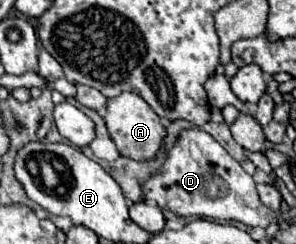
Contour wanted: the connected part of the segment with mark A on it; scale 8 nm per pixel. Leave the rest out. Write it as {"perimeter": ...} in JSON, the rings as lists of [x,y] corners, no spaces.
{"perimeter":[[[121,93],[119,97],[109,99],[105,123],[107,123],[109,135],[115,141],[119,153],[123,157],[129,157],[135,161],[155,159],[159,149],[163,147],[163,139],[167,135],[165,127],[161,123],[161,117],[157,117],[157,113],[153,113],[153,109],[149,109],[149,105],[145,105],[145,101],[141,101],[141,97],[137,97],[135,93]]]}

